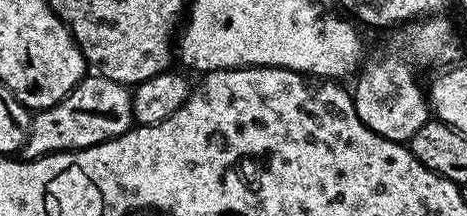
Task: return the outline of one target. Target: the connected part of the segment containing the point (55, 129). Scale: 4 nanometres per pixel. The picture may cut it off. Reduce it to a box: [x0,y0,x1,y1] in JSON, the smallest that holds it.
[24,76,135,159]

